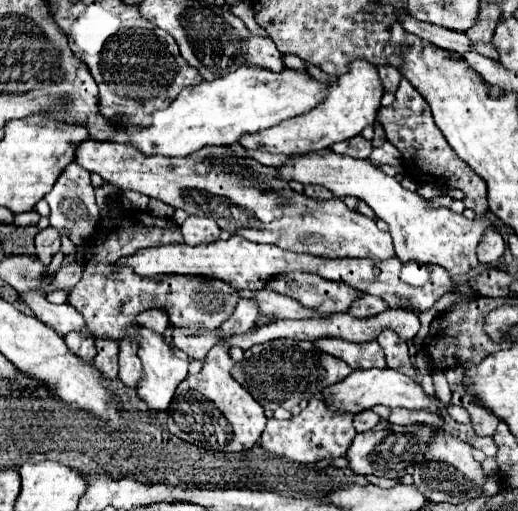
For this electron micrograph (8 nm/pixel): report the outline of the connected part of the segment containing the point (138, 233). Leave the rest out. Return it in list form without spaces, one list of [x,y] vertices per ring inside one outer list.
[[[120,210],[112,228],[110,230],[96,230],[86,246],[94,248],[94,254],[84,262],[84,272],[82,272],[82,280],[72,288],[72,294],[68,298],[68,304],[74,306],[86,320],[88,328],[92,330],[92,334],[96,338],[112,338],[112,340],[120,340],[126,332],[128,326],[134,324],[134,318],[150,308],[158,308],[164,310],[170,324],[172,326],[180,326],[186,334],[192,332],[200,332],[200,330],[216,330],[220,328],[220,324],[224,320],[230,318],[230,314],[234,312],[240,296],[238,290],[232,290],[226,282],[216,282],[214,278],[192,278],[192,276],[178,276],[178,274],[162,274],[160,278],[140,278],[134,270],[116,270],[114,264],[124,258],[126,254],[136,254],[136,250],[144,248],[144,246],[160,246],[160,244],[168,244],[168,242],[184,242],[182,234],[180,234],[180,226],[170,220],[170,218],[158,218],[152,216],[150,212],[142,212],[142,210]]]

